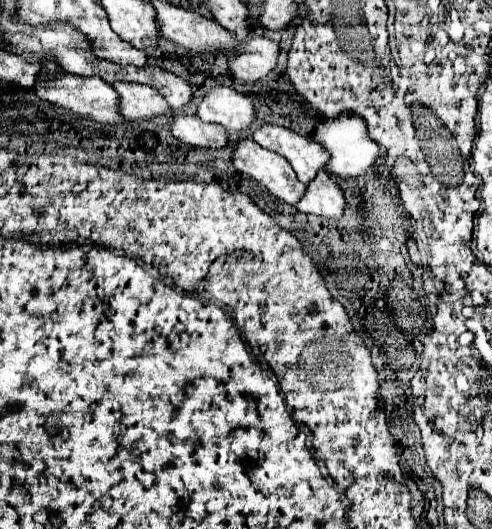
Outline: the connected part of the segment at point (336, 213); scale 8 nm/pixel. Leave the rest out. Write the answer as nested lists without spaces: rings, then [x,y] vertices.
[[[320,171],[318,177],[308,185],[306,195],[298,201],[296,209],[310,215],[322,215],[328,219],[340,219],[344,215],[344,191],[334,183],[326,171]]]

